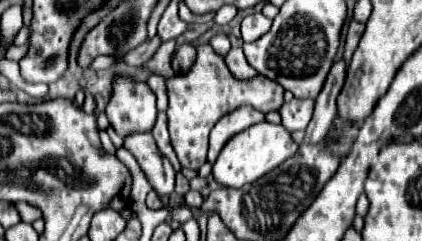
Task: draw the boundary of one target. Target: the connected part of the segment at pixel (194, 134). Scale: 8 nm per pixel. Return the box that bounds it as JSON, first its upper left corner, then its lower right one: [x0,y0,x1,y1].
[167,45,283,169]

